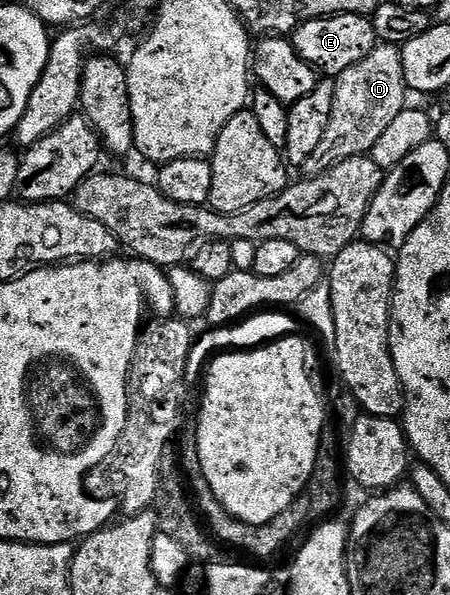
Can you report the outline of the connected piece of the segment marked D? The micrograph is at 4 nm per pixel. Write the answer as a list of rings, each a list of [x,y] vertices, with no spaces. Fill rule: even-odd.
[[[394,43],[375,44],[374,50],[360,63],[348,67],[348,71],[338,74],[334,81],[332,115],[324,131],[320,147],[316,147],[313,159],[306,162],[307,174],[317,175],[328,171],[336,163],[349,157],[361,157],[374,148],[376,139],[388,131],[392,119],[407,108],[408,90],[402,66],[402,51]]]

